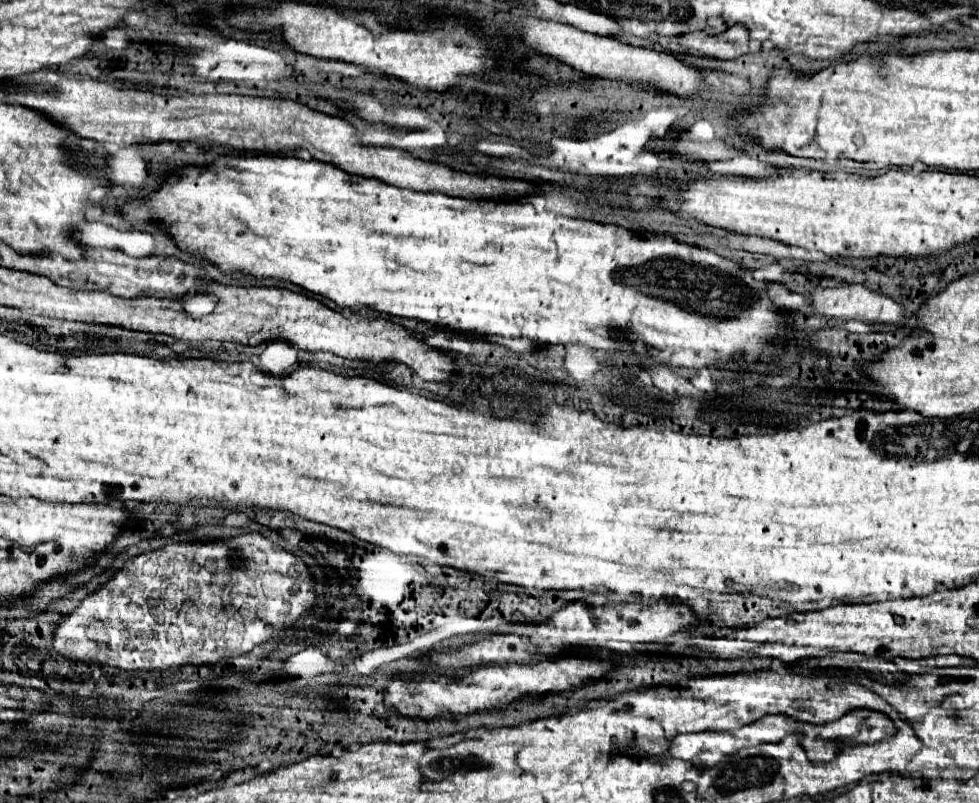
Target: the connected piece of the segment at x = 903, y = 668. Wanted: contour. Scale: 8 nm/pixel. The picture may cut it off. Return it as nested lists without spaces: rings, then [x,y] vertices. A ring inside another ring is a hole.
[[[894,658],[893,662],[895,665],[899,665],[899,672],[905,672],[908,674],[916,674],[923,673],[924,671],[932,671],[933,669],[928,669],[928,667],[924,667],[922,665],[922,661],[924,659],[912,660],[912,659],[904,659],[904,658]]]

